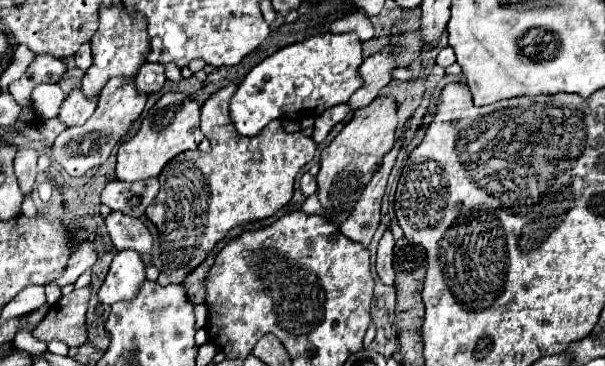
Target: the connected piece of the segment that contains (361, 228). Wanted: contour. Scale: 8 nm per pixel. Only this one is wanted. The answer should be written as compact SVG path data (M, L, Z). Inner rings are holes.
M411 116L407 118L407 122L403 124L401 128L401 136L397 138L395 146L383 156L383 164L381 168L377 170L377 174L371 178L371 182L367 184L367 188L363 190L359 202L355 204L351 216L339 226L339 230L353 242L359 242L359 244L365 244L369 246L377 226L379 226L379 208L381 208L381 198L383 198L383 192L385 192L385 186L387 186L387 178L389 178L389 172L395 164L395 158L403 146L403 134L409 130L409 120Z

